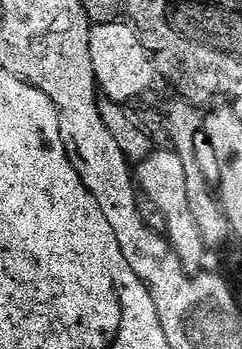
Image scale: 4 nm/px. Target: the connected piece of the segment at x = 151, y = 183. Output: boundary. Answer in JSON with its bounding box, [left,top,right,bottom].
[136,149,204,264]

